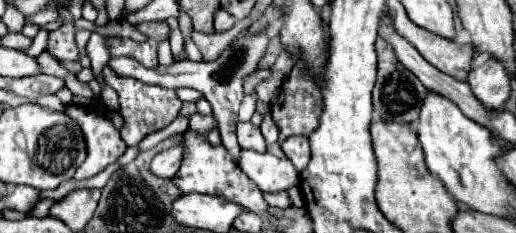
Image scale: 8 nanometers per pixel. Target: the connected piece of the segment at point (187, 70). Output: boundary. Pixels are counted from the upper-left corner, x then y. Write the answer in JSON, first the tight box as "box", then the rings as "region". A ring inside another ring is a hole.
{"box":[108,28,270,162],"region":[[[264,28],[258,34],[248,34],[238,38],[236,42],[232,42],[218,60],[214,62],[192,62],[192,60],[182,60],[176,62],[172,66],[158,66],[158,68],[142,68],[142,64],[138,64],[134,58],[128,56],[120,56],[120,58],[110,58],[108,66],[118,74],[118,76],[126,76],[126,78],[136,78],[140,82],[146,84],[156,84],[162,88],[178,88],[178,86],[186,86],[186,88],[194,88],[198,92],[204,94],[204,98],[212,104],[212,112],[218,116],[218,124],[220,124],[220,136],[222,136],[222,144],[226,146],[226,150],[230,152],[230,156],[238,162],[240,160],[240,146],[236,140],[236,126],[238,126],[238,108],[240,102],[244,98],[244,80],[258,68],[258,62],[262,60],[262,56],[266,54],[266,48],[270,44],[270,36],[268,30]]]}

